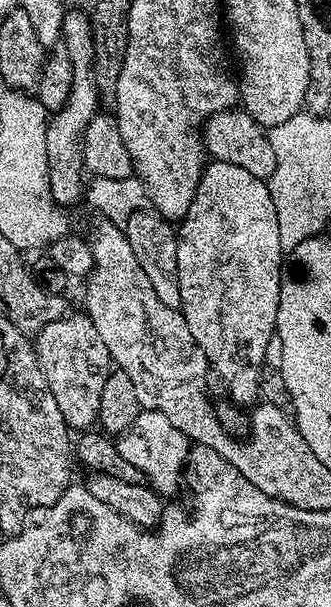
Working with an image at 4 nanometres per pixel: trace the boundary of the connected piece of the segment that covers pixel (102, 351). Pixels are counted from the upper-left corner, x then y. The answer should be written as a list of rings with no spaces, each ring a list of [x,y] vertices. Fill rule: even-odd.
[[[70,311],[65,317],[56,319],[56,323],[48,323],[48,327],[44,327],[33,338],[32,344],[44,379],[48,383],[48,391],[52,391],[52,396],[56,399],[56,407],[60,407],[60,415],[64,415],[71,430],[89,430],[98,420],[100,394],[104,391],[104,382],[108,380],[112,368],[108,347],[96,332],[96,323],[92,323],[92,319],[87,317],[85,312]]]

